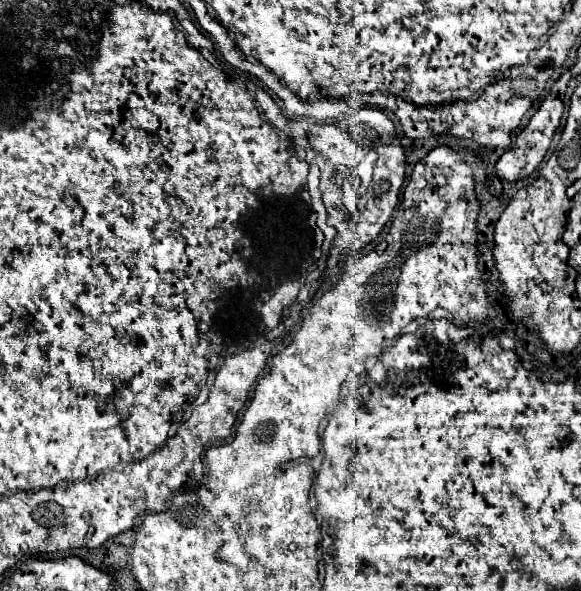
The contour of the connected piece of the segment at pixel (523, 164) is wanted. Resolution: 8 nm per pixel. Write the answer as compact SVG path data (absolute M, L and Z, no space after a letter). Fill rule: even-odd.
M552 91L552 95L546 97L540 103L538 111L532 115L530 123L516 135L516 143L512 149L508 149L496 163L494 171L496 171L496 177L500 181L522 181L526 177L530 177L534 173L534 169L540 165L540 161L544 159L548 147L550 147L550 141L552 141L552 135L556 131L556 127L560 125L560 117L562 117L562 95L564 91Z

